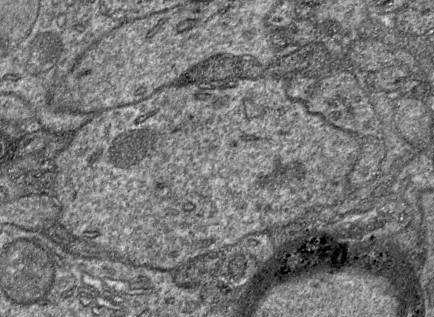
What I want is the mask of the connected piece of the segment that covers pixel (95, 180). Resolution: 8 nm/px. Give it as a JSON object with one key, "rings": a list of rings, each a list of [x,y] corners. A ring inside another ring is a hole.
{"rings":[[[264,74],[257,78],[244,78],[233,75],[223,80],[197,80],[187,84],[173,83],[156,90],[149,97],[124,106],[110,108],[101,111],[78,130],[73,133],[72,139],[68,146],[60,151],[51,161],[51,168],[55,171],[55,179],[52,187],[52,195],[60,207],[60,215],[57,223],[62,225],[73,238],[82,239],[92,243],[111,254],[111,257],[118,258],[133,265],[148,266],[161,270],[175,271],[184,264],[193,259],[201,258],[203,255],[213,251],[224,249],[241,241],[242,238],[249,234],[268,232],[272,228],[284,227],[288,224],[300,220],[307,211],[317,206],[332,206],[341,202],[349,193],[348,174],[353,169],[361,149],[361,138],[352,133],[342,130],[328,123],[321,115],[311,113],[307,110],[302,101],[292,100],[286,93],[287,77],[273,76]]]}

